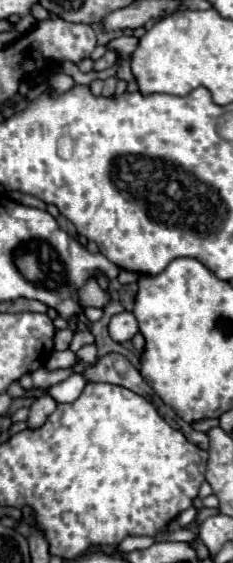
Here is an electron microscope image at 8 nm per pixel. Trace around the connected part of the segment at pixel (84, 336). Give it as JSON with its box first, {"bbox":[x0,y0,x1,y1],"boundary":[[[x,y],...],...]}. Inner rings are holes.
{"bbox":[71,329,95,351],"boundary":[[[85,329],[85,331],[79,331],[75,337],[73,337],[73,343],[71,343],[71,351],[79,351],[83,345],[89,345],[89,343],[95,343],[95,337],[91,335],[91,331],[89,329]]]}

